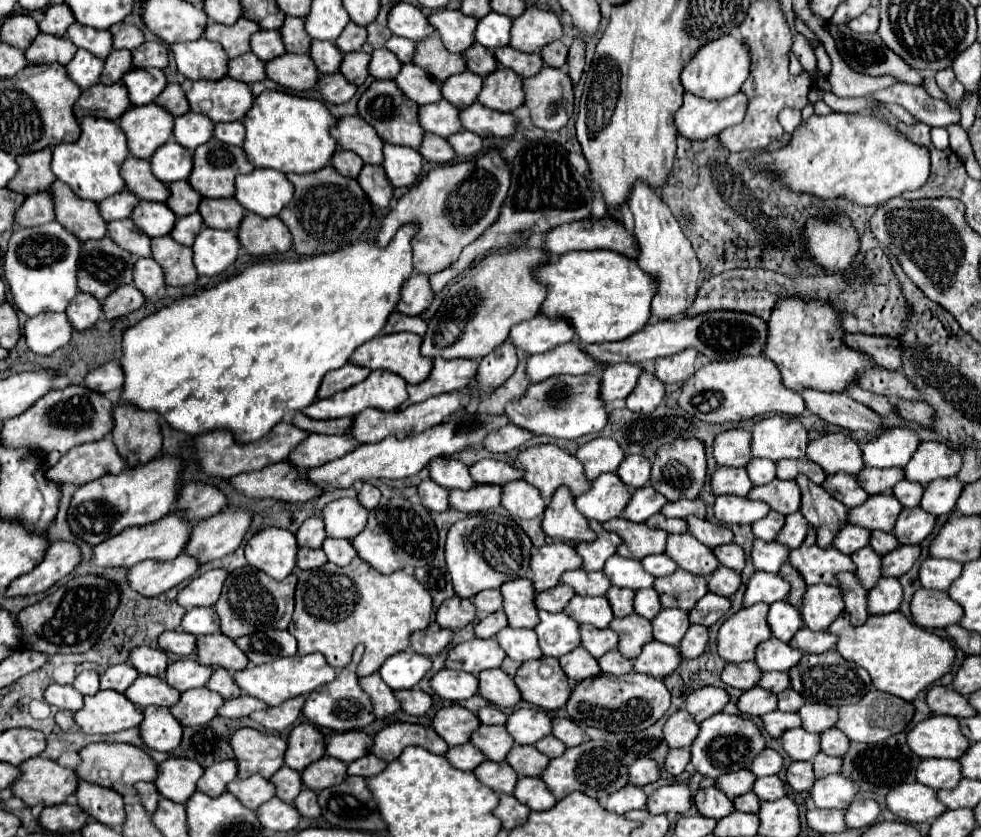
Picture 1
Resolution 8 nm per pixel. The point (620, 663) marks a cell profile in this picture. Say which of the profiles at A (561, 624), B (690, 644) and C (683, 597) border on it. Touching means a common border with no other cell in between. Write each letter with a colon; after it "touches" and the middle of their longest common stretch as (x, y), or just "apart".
A: apart
B: apart
C: apart

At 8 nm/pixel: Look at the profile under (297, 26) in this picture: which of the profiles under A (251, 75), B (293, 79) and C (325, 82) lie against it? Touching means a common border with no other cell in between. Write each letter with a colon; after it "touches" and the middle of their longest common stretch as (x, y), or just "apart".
A: apart
B: touches (297, 53)
C: apart

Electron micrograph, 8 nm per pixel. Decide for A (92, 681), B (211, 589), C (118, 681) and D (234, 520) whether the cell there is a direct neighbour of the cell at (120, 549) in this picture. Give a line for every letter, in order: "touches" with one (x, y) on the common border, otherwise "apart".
A: apart
B: apart
C: apart
D: touches (187, 538)

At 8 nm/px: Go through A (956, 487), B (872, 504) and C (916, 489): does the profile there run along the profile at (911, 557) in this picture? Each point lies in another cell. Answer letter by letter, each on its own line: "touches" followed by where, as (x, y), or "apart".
A: apart
B: apart
C: apart

